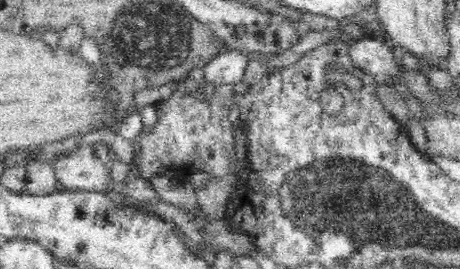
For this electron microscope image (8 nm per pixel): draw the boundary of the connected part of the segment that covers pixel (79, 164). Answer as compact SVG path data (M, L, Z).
M91 141L80 144L78 149L71 153L56 157L56 160L52 164L54 164L56 179L66 188L72 188L72 190L82 188L82 190L97 191L98 193L108 193L114 189L114 178L110 175L110 171L106 168L106 165L98 159Z

